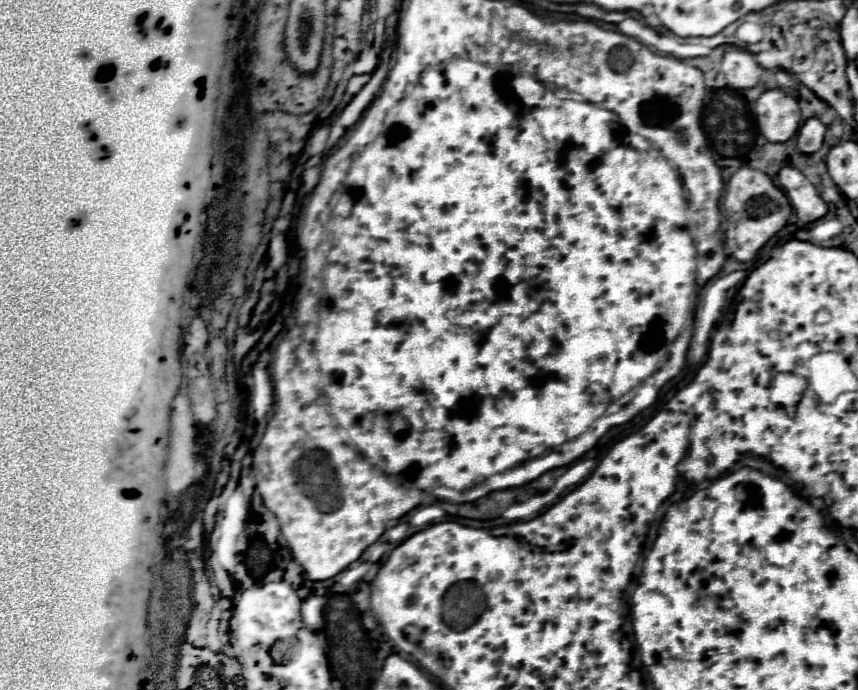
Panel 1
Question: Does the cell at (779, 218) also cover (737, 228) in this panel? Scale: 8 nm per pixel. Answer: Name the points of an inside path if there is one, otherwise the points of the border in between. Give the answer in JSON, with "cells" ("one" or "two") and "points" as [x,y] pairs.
{"cells":"one","points":[[749,225]]}

